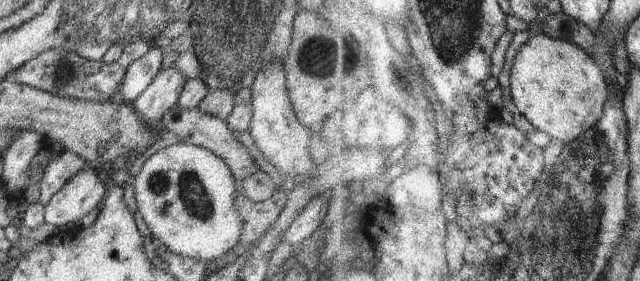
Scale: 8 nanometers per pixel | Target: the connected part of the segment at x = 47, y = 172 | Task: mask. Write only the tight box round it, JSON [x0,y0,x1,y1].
[39,151,86,207]

